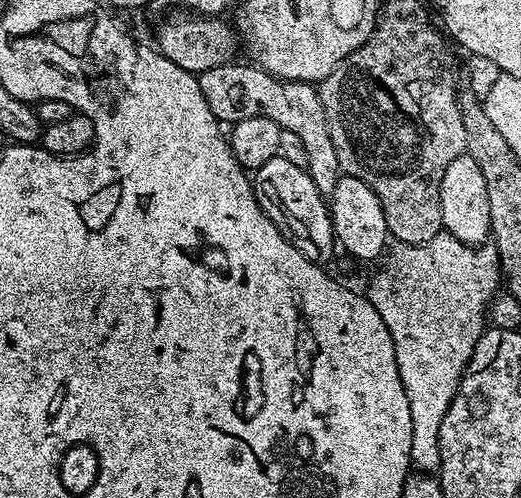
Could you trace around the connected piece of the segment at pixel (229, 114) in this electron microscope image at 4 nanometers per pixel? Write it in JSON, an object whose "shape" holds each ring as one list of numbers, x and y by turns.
{"shape":[[233,61,214,69,206,69,199,72,198,78,202,97,206,97,206,105,210,109,210,113,214,113,214,117,221,124,231,125,246,117,270,117,280,126,281,131,289,131,297,135,302,140,302,145,306,145,306,161,308,162,306,170,314,181,314,185,318,185,318,193,325,197,332,196,334,185,338,185,342,172,338,165,338,152,334,149,334,140,330,138,330,125,326,121,326,109,322,109,319,90,313,84,279,79,277,75,272,75,248,61,245,63]]}

